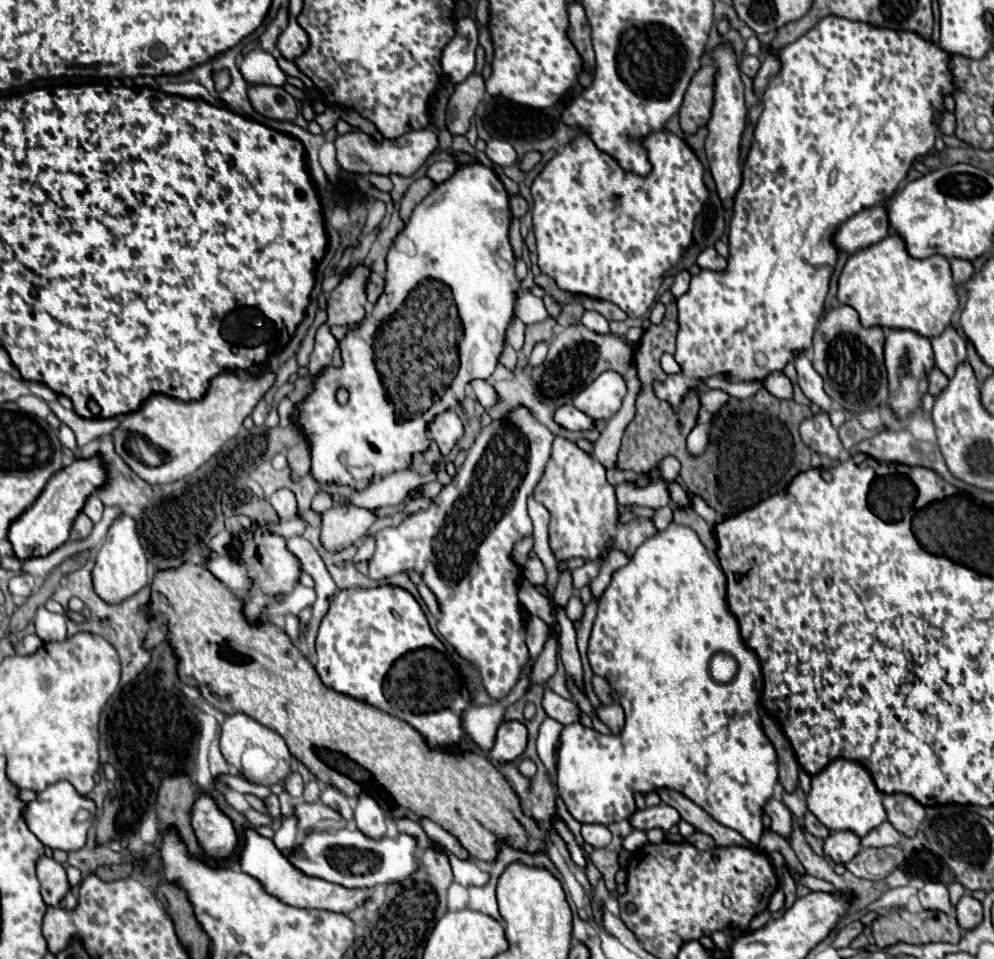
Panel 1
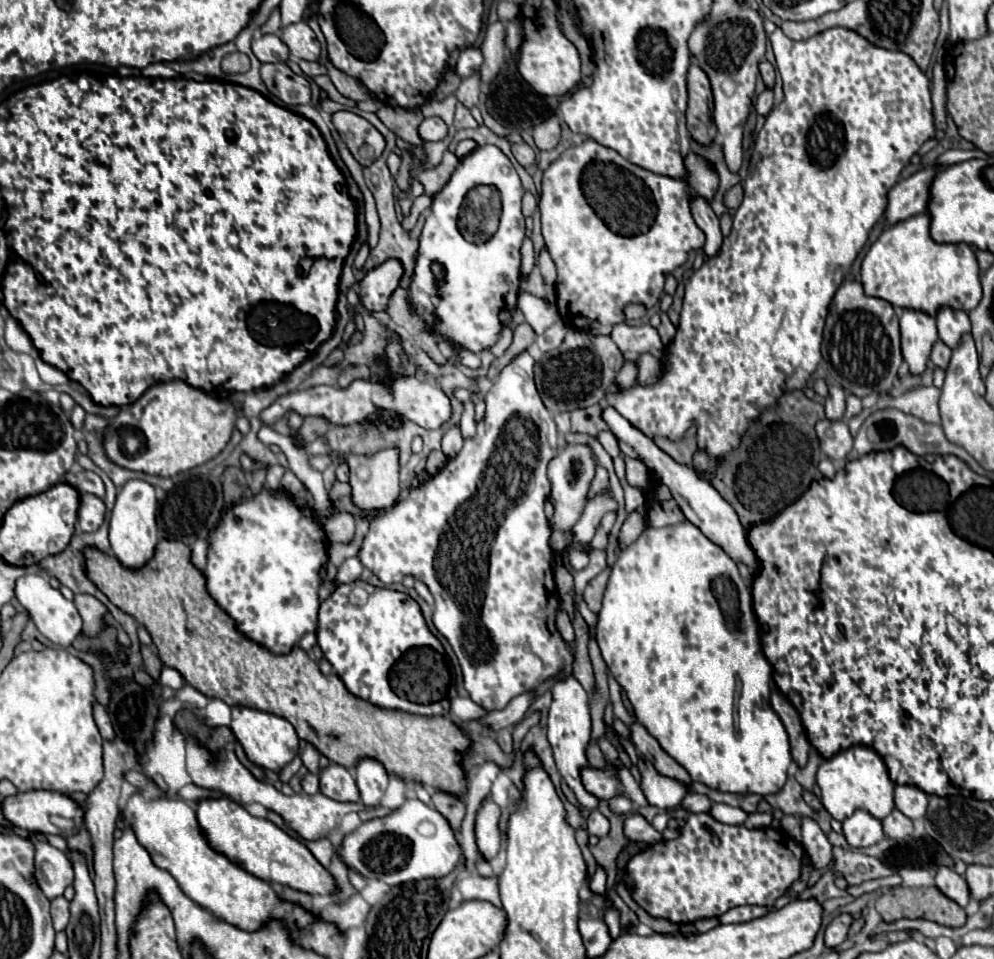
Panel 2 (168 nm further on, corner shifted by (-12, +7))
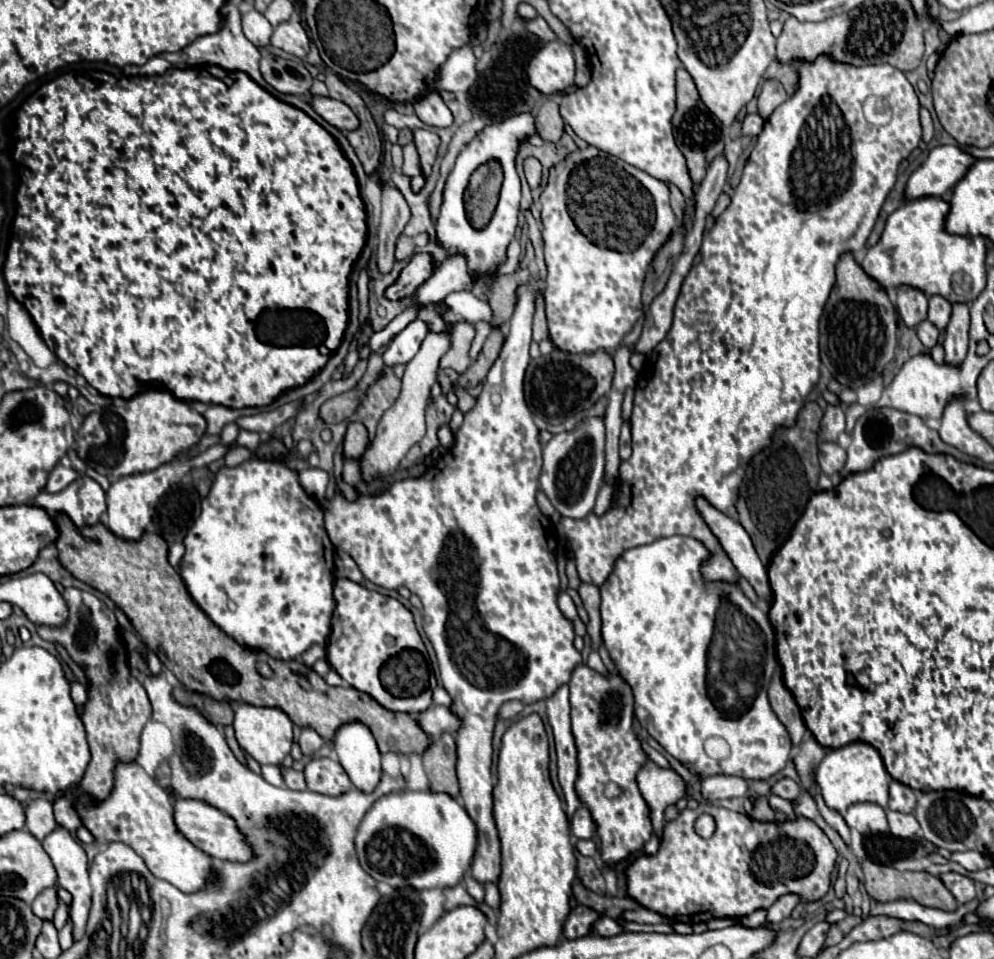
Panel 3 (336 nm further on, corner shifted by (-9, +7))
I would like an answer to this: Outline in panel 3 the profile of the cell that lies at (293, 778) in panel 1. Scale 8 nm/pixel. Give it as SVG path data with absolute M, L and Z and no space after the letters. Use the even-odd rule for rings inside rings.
M302 728L298 744L300 744L300 748L302 748L302 752L306 756L312 756L324 744L324 738L316 730L312 730L312 728Z

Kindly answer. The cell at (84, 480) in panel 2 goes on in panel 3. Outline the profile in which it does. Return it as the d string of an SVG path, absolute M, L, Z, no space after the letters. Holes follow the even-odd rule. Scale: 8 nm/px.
M56 464L50 474L48 474L48 480L46 480L46 486L44 486L44 492L48 494L56 494L60 490L64 490L72 480L76 480L78 474L72 470L72 468L64 468L62 464Z

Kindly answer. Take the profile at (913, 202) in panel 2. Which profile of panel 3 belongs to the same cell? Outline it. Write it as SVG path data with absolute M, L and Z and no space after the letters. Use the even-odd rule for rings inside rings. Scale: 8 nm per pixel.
M960 146L932 148L926 162L908 180L908 198L948 196L974 162L976 158Z

